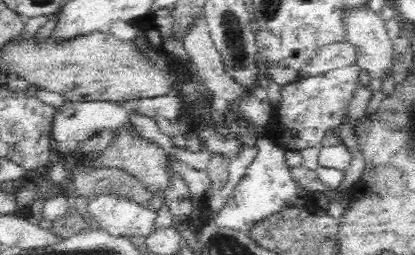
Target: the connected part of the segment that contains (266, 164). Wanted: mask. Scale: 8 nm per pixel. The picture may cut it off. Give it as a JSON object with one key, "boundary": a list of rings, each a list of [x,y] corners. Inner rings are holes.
{"boundary":[[[266,136],[257,138],[256,147],[258,148],[258,155],[242,176],[239,184],[231,192],[232,194],[225,201],[224,206],[221,206],[219,210],[209,209],[208,211],[210,222],[217,226],[226,226],[239,232],[249,233],[249,226],[253,222],[259,222],[260,219],[267,218],[269,214],[275,214],[285,204],[290,206],[296,204],[313,210],[317,206],[314,194],[304,189],[290,176],[290,168],[285,163],[285,151],[281,147]]]}

